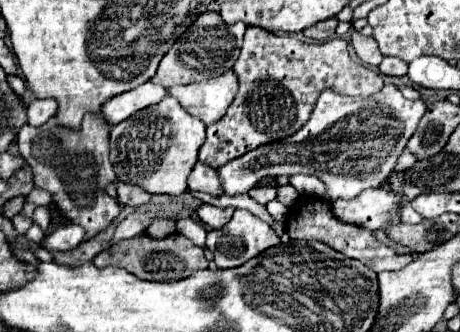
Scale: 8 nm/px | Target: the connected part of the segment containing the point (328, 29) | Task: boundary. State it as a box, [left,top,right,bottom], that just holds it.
[303,18,337,42]

